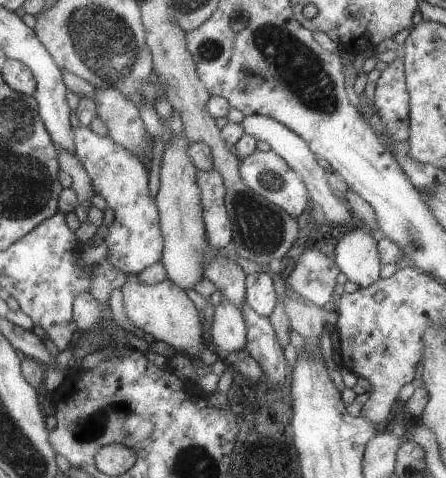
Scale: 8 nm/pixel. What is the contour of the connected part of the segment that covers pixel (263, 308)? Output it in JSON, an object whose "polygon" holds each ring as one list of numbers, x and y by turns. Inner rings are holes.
{"polygon":[[268,272,248,276,248,303,261,316,271,316,277,306,278,299,274,289,276,278]]}

